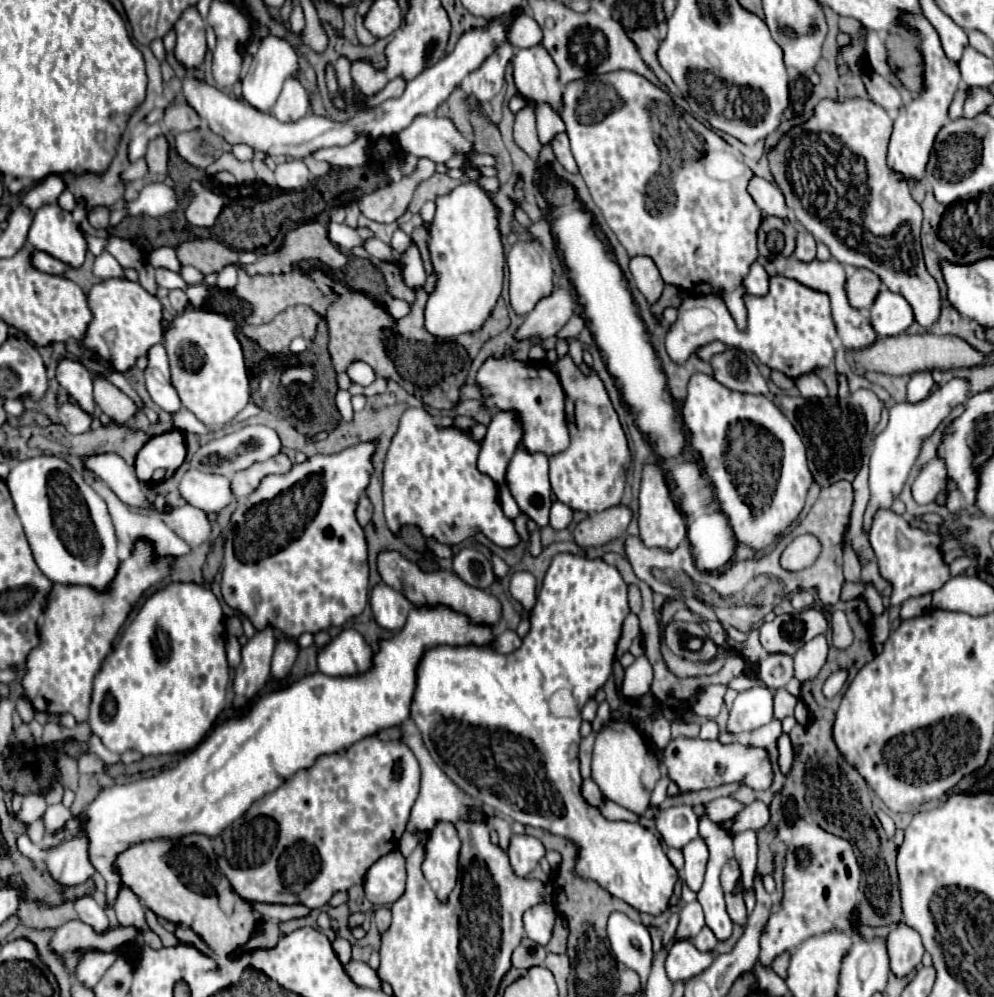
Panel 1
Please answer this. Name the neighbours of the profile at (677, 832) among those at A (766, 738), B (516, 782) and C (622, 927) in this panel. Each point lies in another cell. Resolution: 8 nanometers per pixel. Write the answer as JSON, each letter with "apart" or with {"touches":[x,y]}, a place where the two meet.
{"A":"apart","B":{"touches":[658,836]},"C":"apart"}

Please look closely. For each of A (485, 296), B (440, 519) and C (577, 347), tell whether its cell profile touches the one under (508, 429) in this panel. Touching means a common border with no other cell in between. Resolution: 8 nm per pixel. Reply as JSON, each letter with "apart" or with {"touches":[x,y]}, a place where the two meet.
{"A":"apart","B":{"touches":[481,471]},"C":"apart"}

